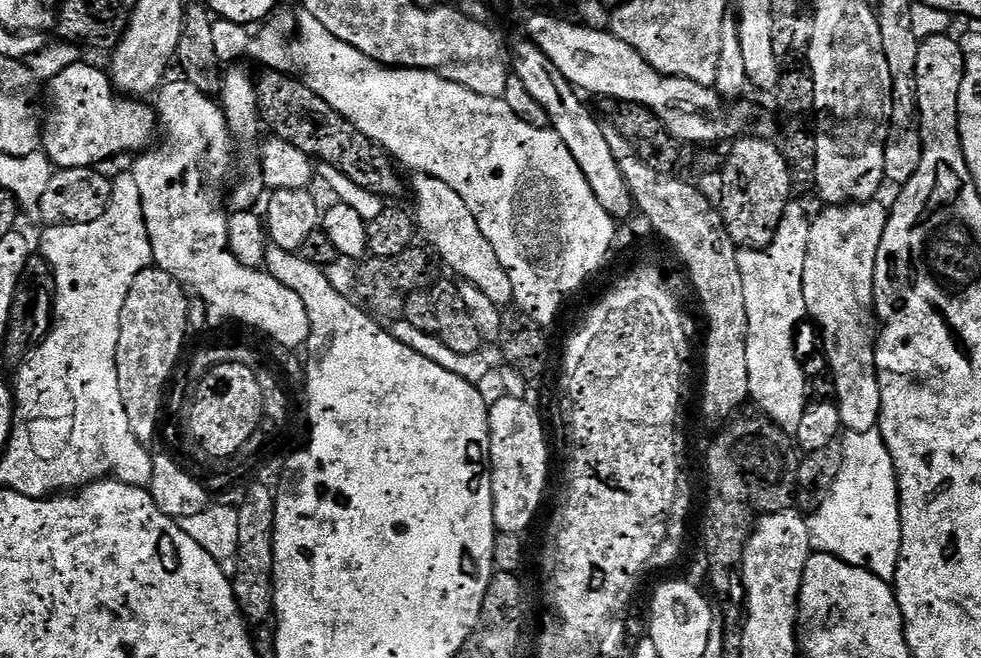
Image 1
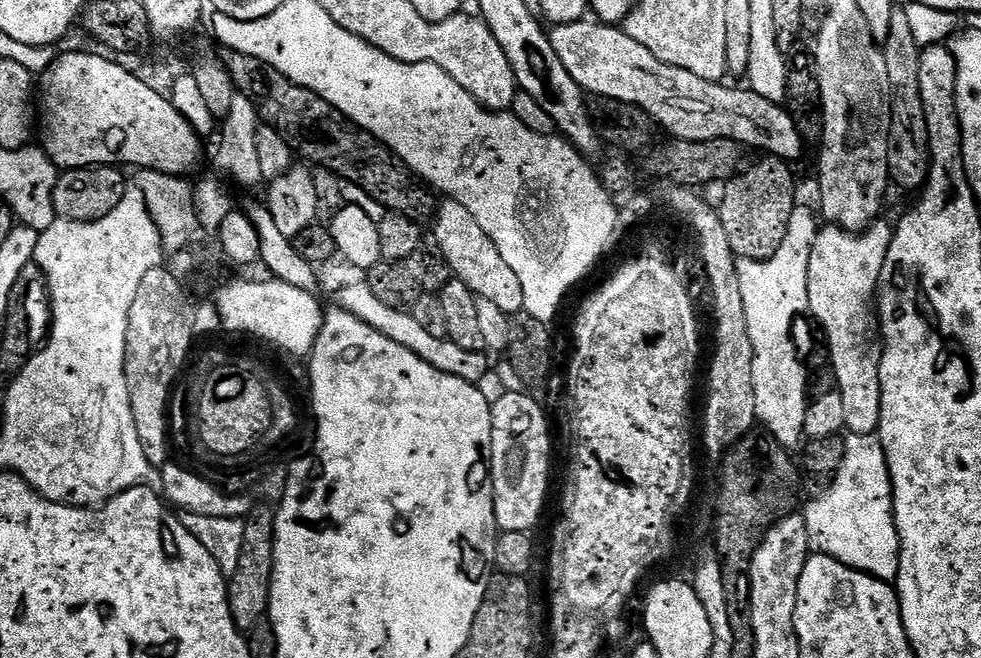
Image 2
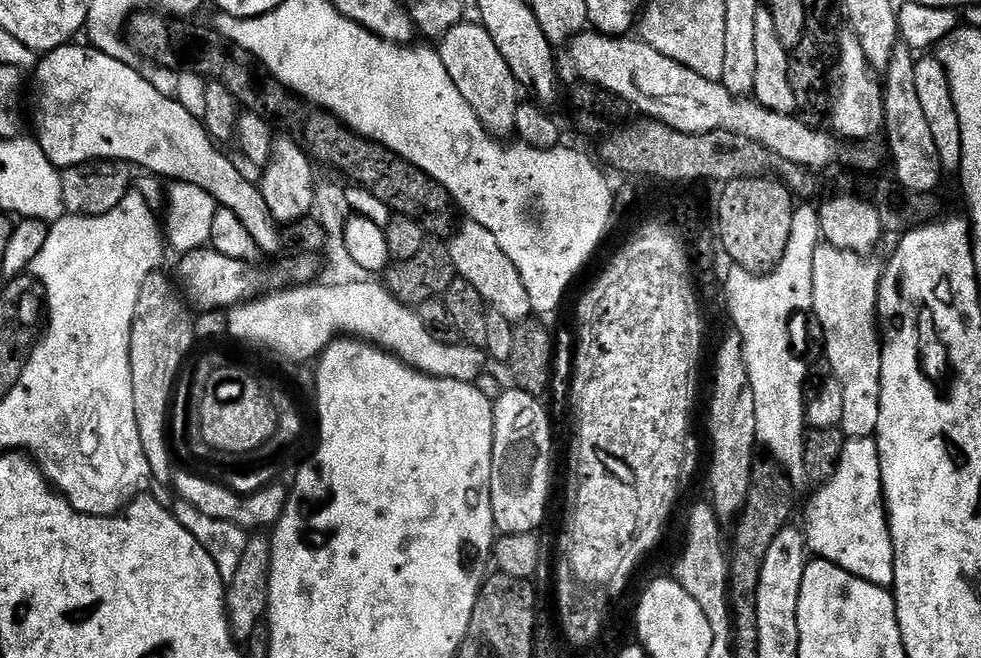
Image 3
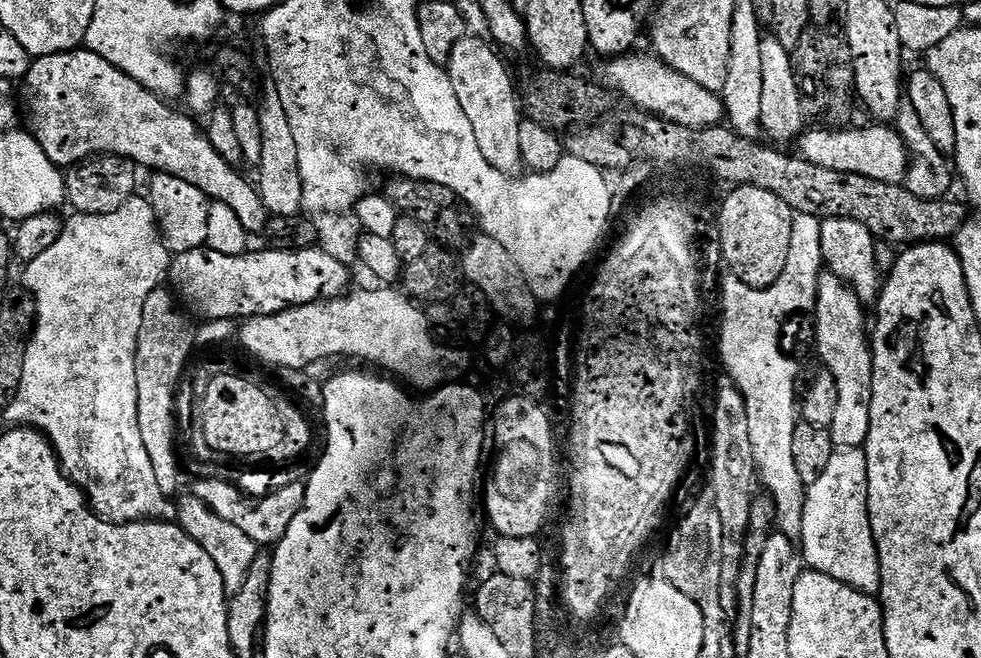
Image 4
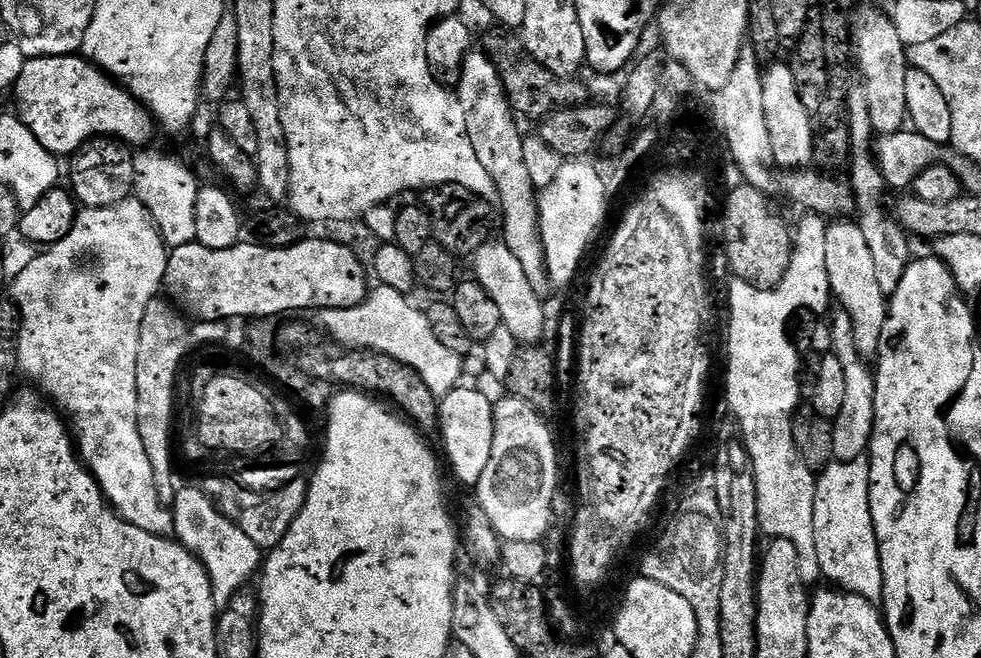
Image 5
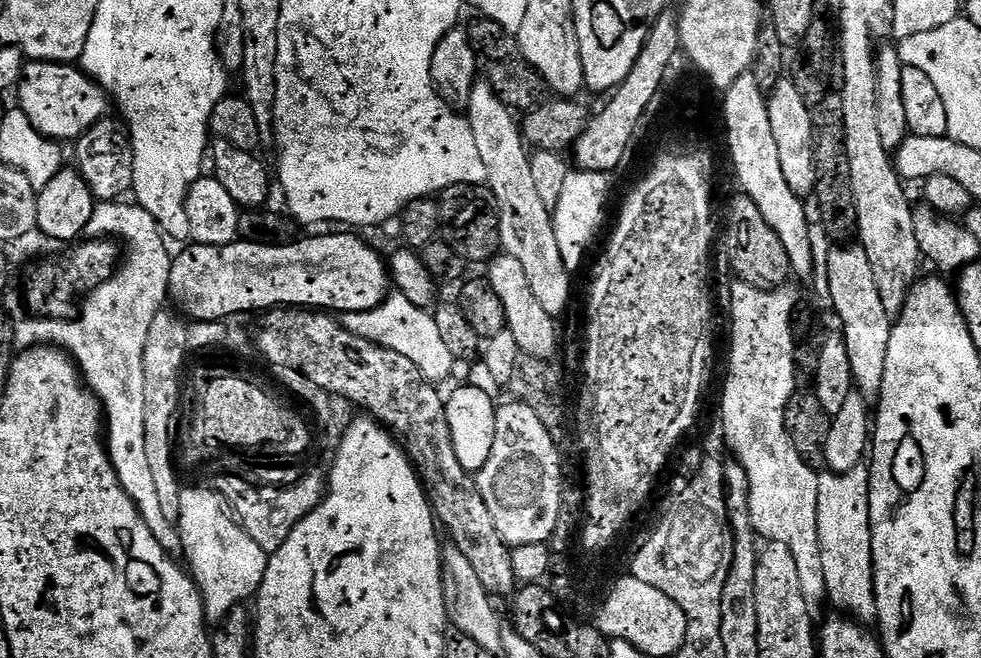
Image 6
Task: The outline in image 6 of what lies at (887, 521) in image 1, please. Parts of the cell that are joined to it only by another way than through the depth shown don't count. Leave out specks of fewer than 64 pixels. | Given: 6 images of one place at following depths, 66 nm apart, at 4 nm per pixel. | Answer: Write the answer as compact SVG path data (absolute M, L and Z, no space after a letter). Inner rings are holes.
M867 463L849 472L824 470L818 482L818 546L822 546L822 570L826 573L827 603L839 613L860 622L875 621L878 602L872 569L870 530L870 482Z

